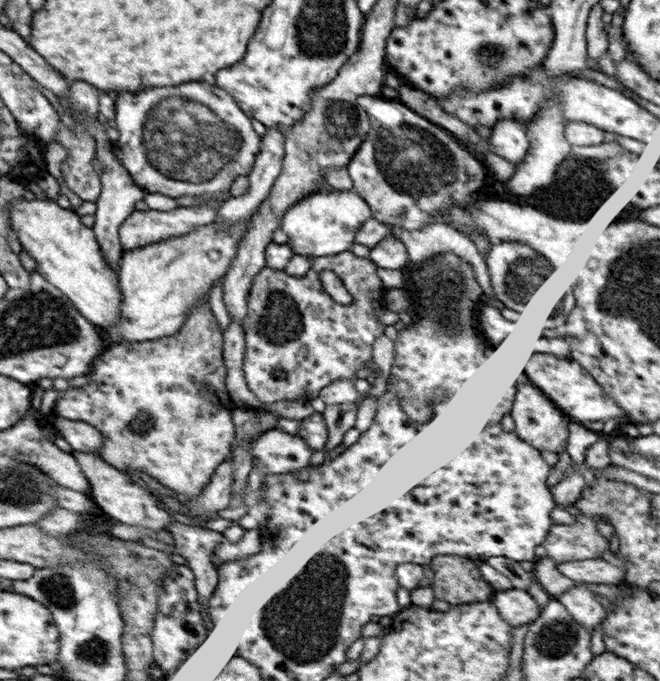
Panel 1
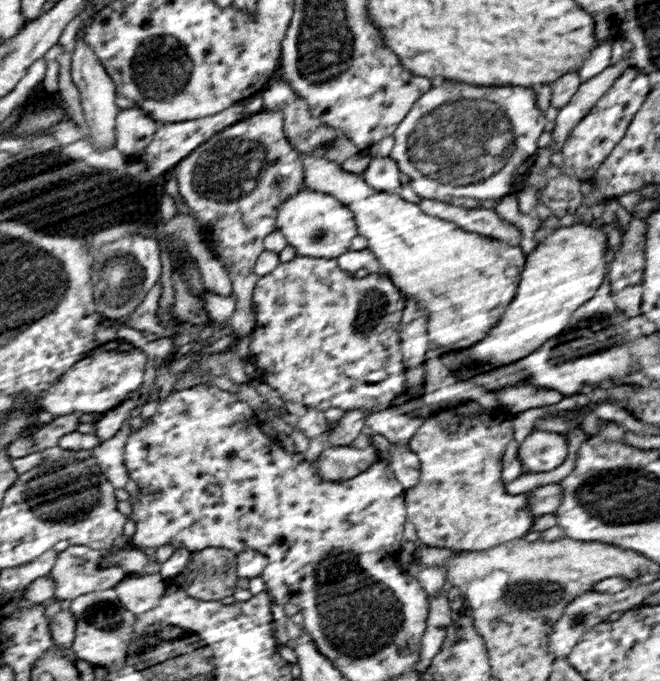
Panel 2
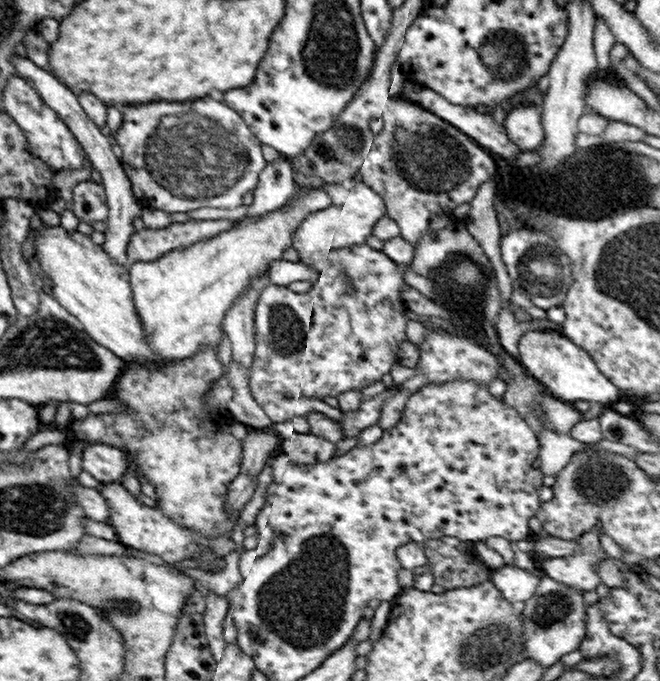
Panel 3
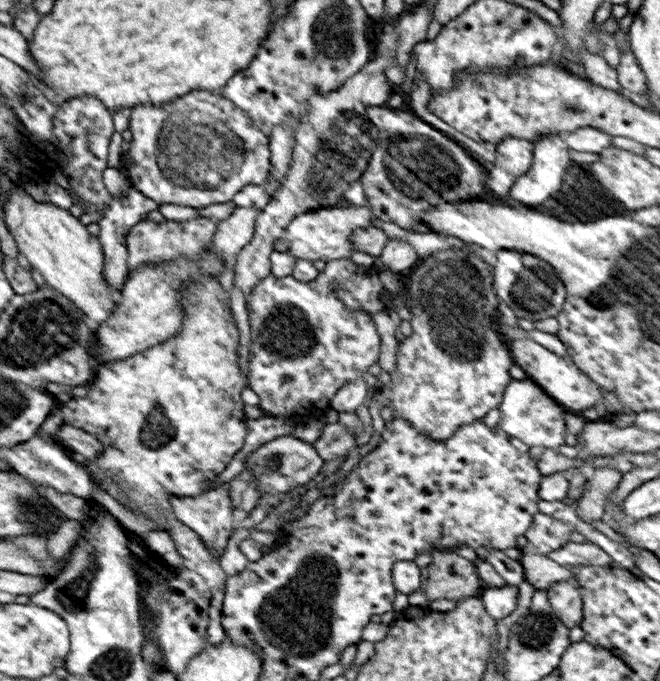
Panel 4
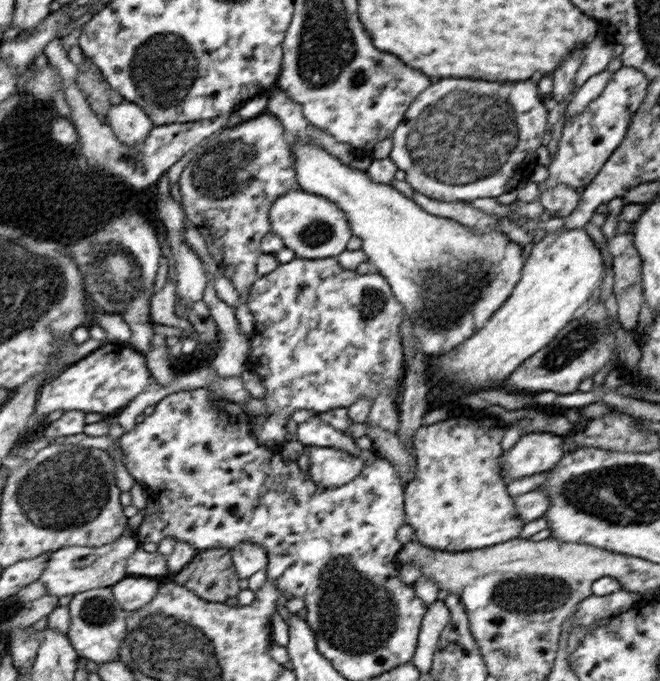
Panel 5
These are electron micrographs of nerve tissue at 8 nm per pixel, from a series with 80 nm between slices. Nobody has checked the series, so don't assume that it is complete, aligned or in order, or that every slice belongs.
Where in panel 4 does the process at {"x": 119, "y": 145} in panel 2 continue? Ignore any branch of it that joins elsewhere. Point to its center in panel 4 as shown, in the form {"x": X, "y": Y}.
{"x": 515, "y": 154}

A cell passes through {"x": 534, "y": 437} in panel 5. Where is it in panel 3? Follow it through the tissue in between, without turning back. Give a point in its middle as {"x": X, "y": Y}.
{"x": 107, "y": 464}

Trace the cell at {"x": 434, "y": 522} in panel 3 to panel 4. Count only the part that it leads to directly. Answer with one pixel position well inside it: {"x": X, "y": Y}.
{"x": 303, "y": 604}

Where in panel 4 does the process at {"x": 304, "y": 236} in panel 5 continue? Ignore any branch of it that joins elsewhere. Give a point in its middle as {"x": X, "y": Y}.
{"x": 326, "y": 234}

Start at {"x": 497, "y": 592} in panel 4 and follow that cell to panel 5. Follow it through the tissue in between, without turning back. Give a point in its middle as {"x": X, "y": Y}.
{"x": 133, "y": 593}

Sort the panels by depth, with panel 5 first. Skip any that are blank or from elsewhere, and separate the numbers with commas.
5, 2, 3, 1, 4

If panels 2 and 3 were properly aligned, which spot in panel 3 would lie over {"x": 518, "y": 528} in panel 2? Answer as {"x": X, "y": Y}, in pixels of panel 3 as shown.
{"x": 138, "y": 540}

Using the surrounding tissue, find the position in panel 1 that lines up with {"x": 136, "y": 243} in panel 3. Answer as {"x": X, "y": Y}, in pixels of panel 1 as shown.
{"x": 130, "y": 223}

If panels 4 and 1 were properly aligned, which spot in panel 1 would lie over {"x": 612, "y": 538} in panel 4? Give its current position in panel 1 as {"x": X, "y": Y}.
{"x": 628, "y": 551}

